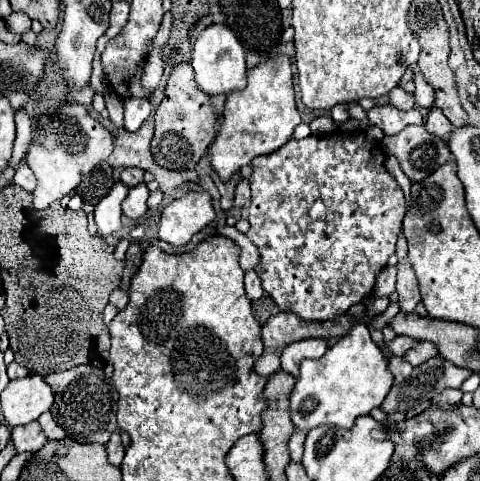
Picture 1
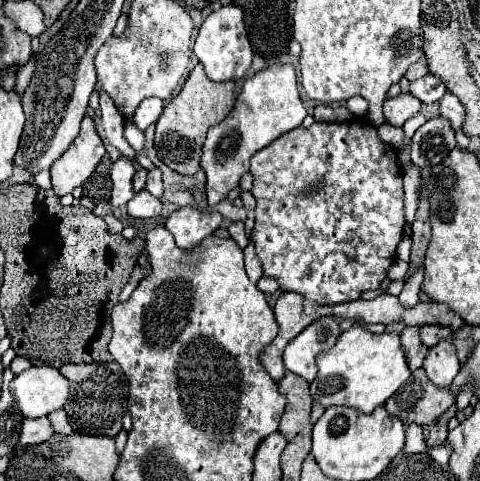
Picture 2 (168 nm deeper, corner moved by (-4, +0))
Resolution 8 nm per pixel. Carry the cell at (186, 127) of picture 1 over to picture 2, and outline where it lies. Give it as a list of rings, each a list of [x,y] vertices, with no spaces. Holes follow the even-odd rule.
[[[198,63],[188,75],[182,91],[174,99],[170,99],[160,119],[156,121],[154,143],[156,143],[158,157],[176,173],[194,175],[200,169],[200,157],[202,157],[202,147],[204,147],[208,129],[224,121],[224,117],[232,111],[234,101],[236,101],[234,81],[214,83],[208,77],[204,79],[204,69]]]

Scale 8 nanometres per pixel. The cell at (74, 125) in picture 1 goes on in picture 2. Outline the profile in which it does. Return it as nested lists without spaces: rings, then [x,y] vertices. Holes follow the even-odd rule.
[[[86,115],[76,141],[72,141],[70,149],[66,149],[60,159],[50,167],[54,193],[58,197],[72,193],[74,187],[82,185],[92,175],[104,155],[106,149],[96,131],[96,125],[92,117]]]

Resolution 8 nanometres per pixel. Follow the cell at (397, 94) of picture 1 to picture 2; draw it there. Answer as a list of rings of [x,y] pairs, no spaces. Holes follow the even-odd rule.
[[[430,73],[426,77],[410,83],[410,95],[420,99],[422,103],[436,103],[444,93],[446,93],[444,83]]]

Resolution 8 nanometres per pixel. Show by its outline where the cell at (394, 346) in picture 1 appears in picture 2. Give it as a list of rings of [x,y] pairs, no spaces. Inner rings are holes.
[[[424,325],[424,327],[420,327],[420,341],[422,341],[426,347],[432,347],[432,345],[436,345],[438,341],[448,339],[448,337],[452,337],[452,333],[450,333],[450,329],[446,329],[446,327],[438,327],[438,325]]]

